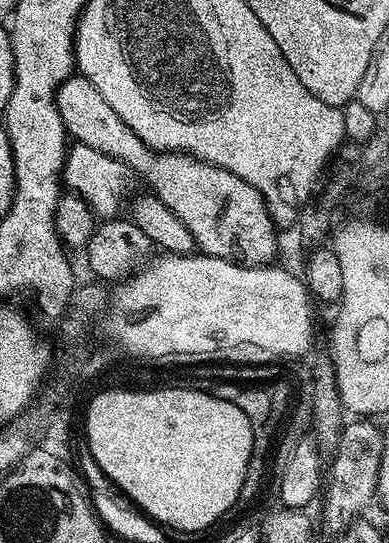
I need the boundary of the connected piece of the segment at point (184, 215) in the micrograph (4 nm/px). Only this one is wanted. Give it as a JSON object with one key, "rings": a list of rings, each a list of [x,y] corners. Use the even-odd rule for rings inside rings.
{"rings":[[[74,74],[61,83],[57,91],[57,109],[63,118],[66,133],[76,143],[91,146],[95,150],[123,162],[140,179],[142,176],[149,183],[146,184],[148,191],[157,196],[159,202],[163,202],[163,206],[167,206],[167,210],[171,210],[175,214],[175,218],[179,218],[179,222],[183,222],[183,226],[187,226],[187,230],[191,230],[197,248],[204,255],[250,266],[268,265],[272,261],[269,259],[272,256],[274,259],[278,255],[279,232],[274,225],[272,216],[269,215],[265,197],[259,190],[255,190],[255,186],[243,182],[243,178],[214,164],[196,160],[194,156],[184,152],[156,152],[153,148],[148,148],[143,142],[143,138],[139,138],[139,134],[135,134],[135,130],[131,130],[131,126],[127,126],[127,122],[123,122],[123,118],[119,118],[119,114],[115,114],[115,110],[111,110],[111,105],[103,99],[103,94],[99,94],[99,90],[95,90],[95,86],[91,86],[91,82],[86,76]]]}

